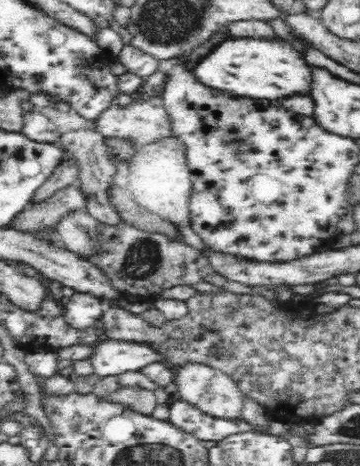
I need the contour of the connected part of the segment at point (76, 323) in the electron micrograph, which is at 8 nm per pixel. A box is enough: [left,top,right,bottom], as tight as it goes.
[63,292,107,330]

